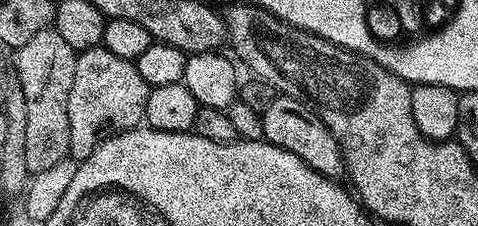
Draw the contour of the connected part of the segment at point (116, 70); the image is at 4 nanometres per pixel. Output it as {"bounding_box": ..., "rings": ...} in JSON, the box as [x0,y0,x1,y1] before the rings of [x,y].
{"bounding_box":[69,45,151,160],"rings":[[[102,45],[88,50],[78,51],[73,72],[73,88],[69,88],[69,148],[70,157],[76,160],[88,158],[100,142],[111,137],[112,134],[121,134],[125,130],[134,130],[144,121],[145,100],[149,100],[151,87],[141,80],[141,72],[137,72],[134,62],[121,60],[121,56],[113,56]]]}

